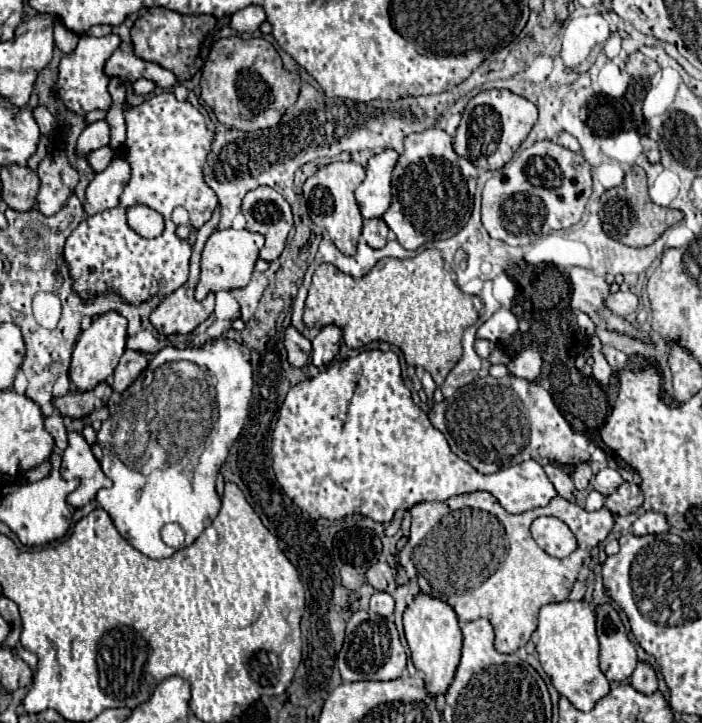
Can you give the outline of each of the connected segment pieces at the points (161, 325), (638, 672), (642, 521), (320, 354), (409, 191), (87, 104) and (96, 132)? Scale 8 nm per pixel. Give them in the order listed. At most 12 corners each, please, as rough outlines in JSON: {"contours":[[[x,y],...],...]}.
{"contours":[[[220,207],[198,229],[188,281],[154,309],[162,335],[188,335],[214,311],[214,293],[196,301],[200,253],[218,229]],[[638,661],[632,685],[642,693],[658,689],[658,677],[650,663]],[[648,511],[634,521],[632,533],[666,533],[664,515]],[[320,329],[312,339],[312,363],[328,365],[340,349],[342,329]],[[442,129],[406,137],[384,213],[398,243],[456,235],[478,169]],[[80,37],[58,65],[54,97],[76,115],[108,111],[108,53],[120,37]],[[96,121],[80,133],[78,157],[110,143],[110,127]]]}

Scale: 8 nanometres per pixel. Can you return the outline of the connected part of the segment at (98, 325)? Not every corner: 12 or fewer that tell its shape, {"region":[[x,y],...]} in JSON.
{"region":[[96,317],[74,345],[68,377],[90,391],[114,373],[128,321]]}

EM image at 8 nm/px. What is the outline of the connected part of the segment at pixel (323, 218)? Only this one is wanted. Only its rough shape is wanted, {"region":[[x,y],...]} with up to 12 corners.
{"region":[[354,161],[320,167],[304,183],[310,219],[344,255],[356,253],[362,215]]}

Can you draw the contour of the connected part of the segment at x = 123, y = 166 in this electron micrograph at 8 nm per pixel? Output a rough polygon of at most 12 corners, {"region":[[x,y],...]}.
{"region":[[122,157],[90,181],[82,203],[96,215],[116,207],[130,165]]}

